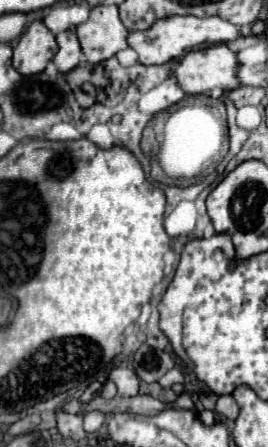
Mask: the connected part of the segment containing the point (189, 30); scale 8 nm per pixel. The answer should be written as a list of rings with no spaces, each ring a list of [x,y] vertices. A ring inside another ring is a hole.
[[[164,17],[156,21],[146,31],[130,31],[128,33],[128,45],[138,53],[138,63],[142,65],[162,65],[178,55],[182,55],[186,49],[198,47],[202,43],[228,43],[238,37],[236,25],[222,17]]]

